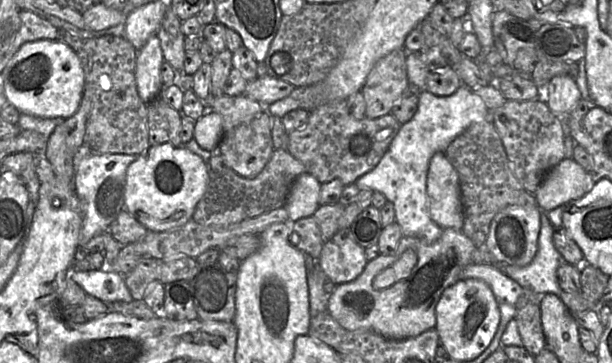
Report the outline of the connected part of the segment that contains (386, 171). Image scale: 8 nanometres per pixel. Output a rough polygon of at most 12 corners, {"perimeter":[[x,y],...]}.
{"perimeter":[[466,85],[421,90],[359,190],[393,203],[403,236],[433,243],[430,160],[492,112]]}

